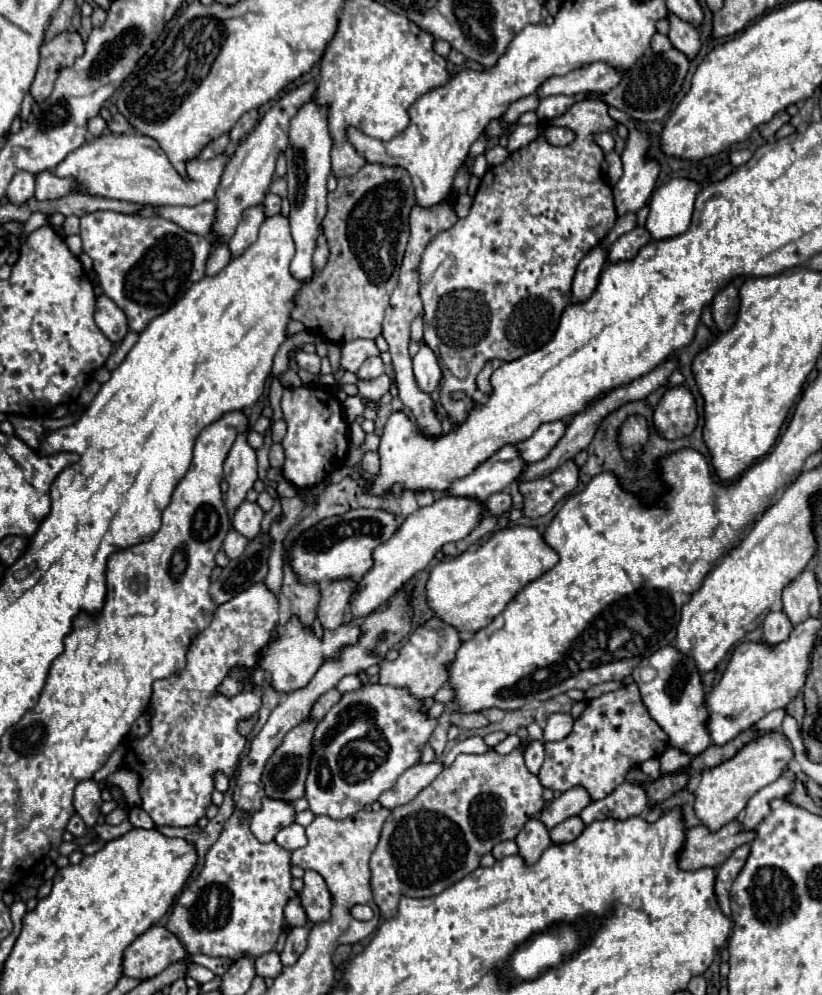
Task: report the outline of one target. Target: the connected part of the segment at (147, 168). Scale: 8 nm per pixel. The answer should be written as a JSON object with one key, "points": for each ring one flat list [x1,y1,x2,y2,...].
{"points":[[122,133,122,135,100,135,94,141,84,143,80,149,72,151,52,173,56,177,70,177,78,183,78,191,86,195,100,195,106,199,118,199,128,203,140,203,140,205,198,205,202,201,212,201,216,197,216,187,220,183,222,171,226,165,226,155,218,155,210,161,194,159,188,163,188,179,180,177,172,163,168,161,166,153,160,149,160,145,140,133]]}

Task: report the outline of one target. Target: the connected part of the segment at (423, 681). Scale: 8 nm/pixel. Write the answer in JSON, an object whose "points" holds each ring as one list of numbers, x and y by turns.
{"points":[[432,617,430,621,426,621,422,627,418,627,410,635,410,639,398,649,398,657,394,661,384,659,380,663,378,683,406,689,412,697,416,697,418,701,424,701,424,699,432,697,446,683,448,665,454,659,460,645,462,645,462,641,458,637,458,631,450,625,446,625,444,621,440,621,438,617]]}

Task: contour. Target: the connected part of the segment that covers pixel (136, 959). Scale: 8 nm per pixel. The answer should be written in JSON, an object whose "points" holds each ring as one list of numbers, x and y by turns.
{"points":[[152,925,142,933,122,957,122,973,132,979,148,979,158,975,166,965,186,957,182,943,166,929]]}

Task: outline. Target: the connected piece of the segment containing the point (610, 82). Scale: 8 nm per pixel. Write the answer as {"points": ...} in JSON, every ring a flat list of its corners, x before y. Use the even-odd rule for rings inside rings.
{"points":[[598,61,594,65,570,71,568,75,546,79,536,89,536,95,538,99,546,99,550,95,576,95,586,91,608,93,618,85,618,81,620,81,620,73,614,67]]}

